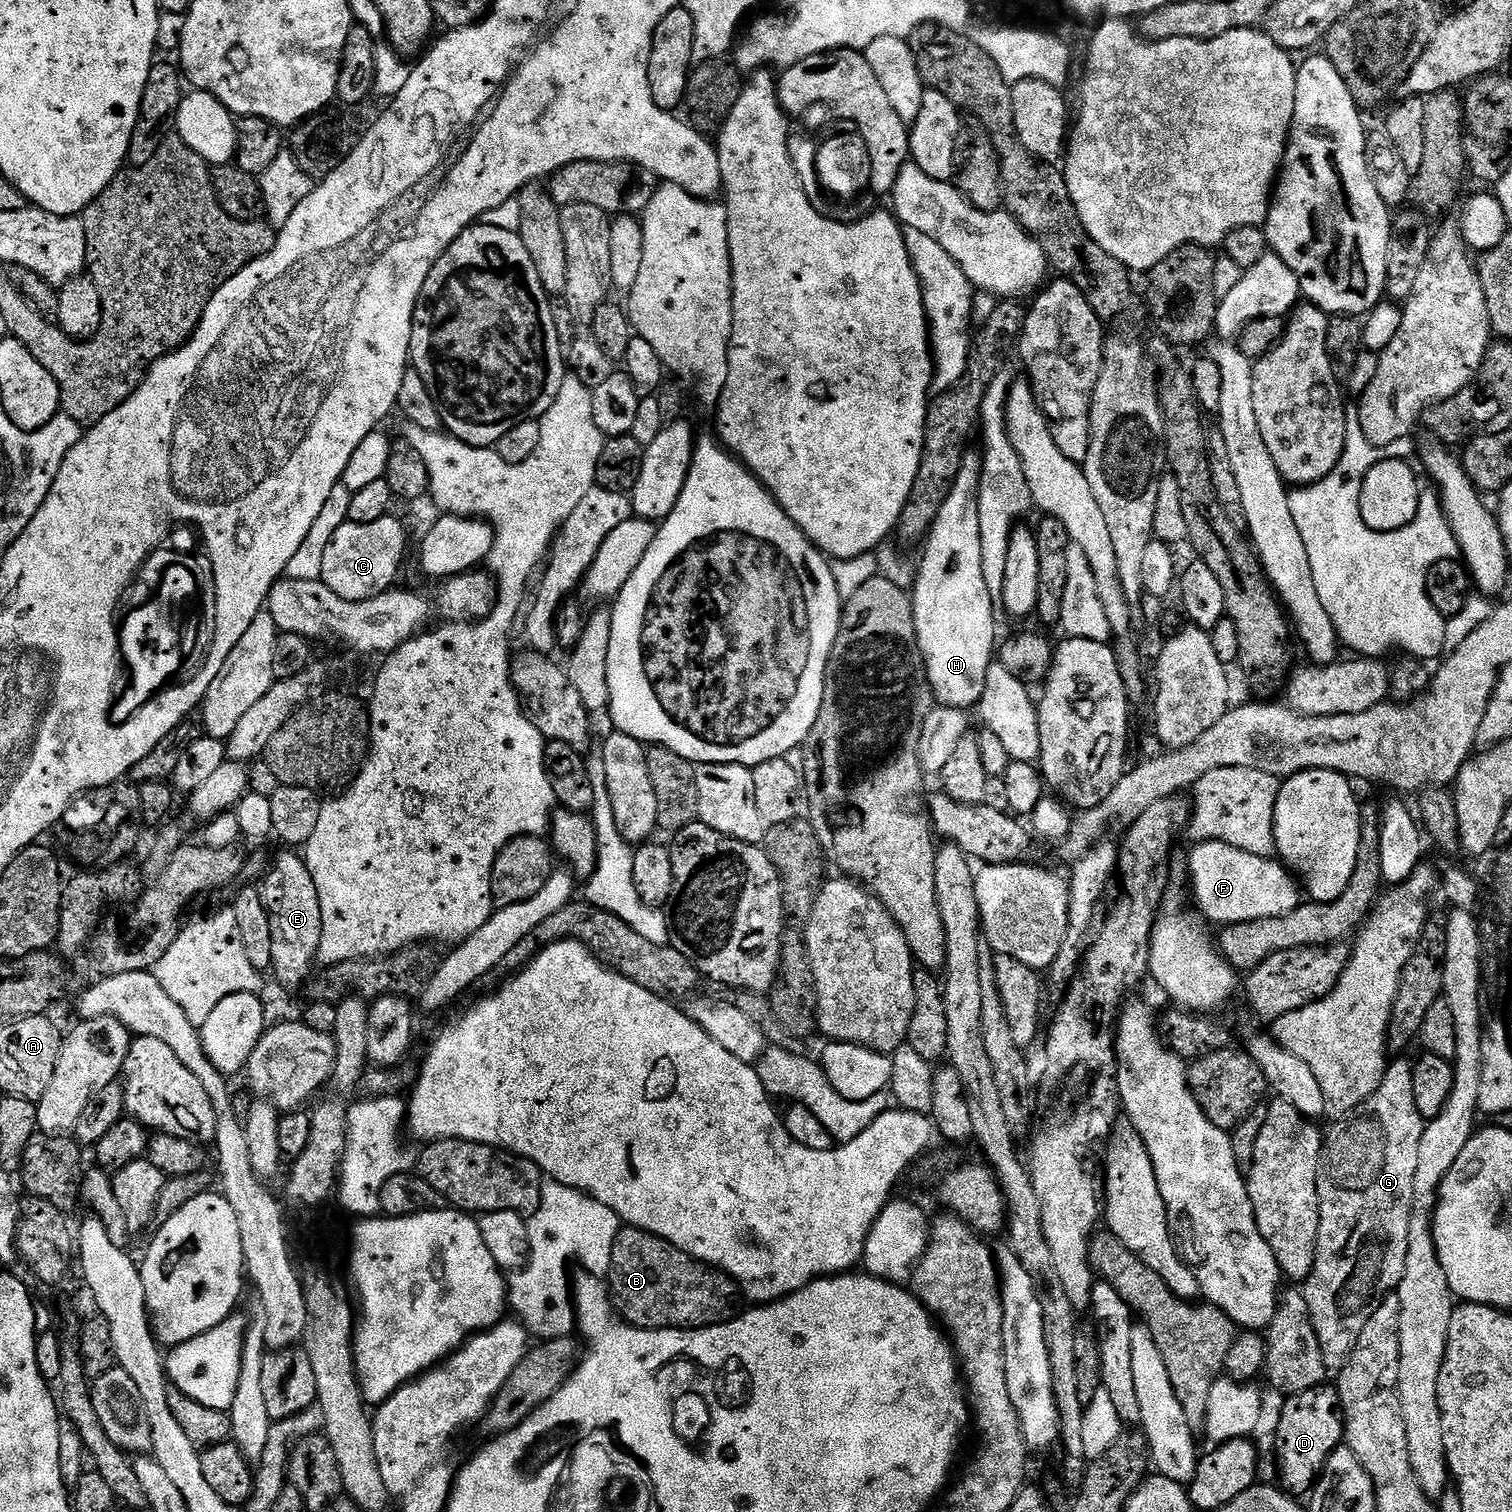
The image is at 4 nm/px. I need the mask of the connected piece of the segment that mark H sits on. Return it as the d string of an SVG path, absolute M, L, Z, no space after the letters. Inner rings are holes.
M965 451L962 458L962 466L958 466L958 474L952 483L950 494L946 494L946 502L942 502L938 518L932 527L928 529L926 543L924 548L924 557L920 560L920 568L914 572L914 587L911 589L912 609L914 610L914 626L918 634L918 646L920 653L924 655L924 668L928 672L928 681L932 687L933 697L945 708L963 708L965 710L979 705L980 698L984 693L986 686L986 674L991 670L994 663L994 653L998 648L998 639L996 640L996 608L997 605L990 598L990 590L986 586L986 574L982 574L982 526L980 525L980 483L982 482L982 470L984 469L984 458L979 451Z

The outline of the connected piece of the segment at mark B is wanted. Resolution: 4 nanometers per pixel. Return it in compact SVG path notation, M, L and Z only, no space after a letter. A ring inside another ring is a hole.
M621 1227L614 1238L612 1269L608 1271L607 1279L619 1315L637 1328L709 1328L736 1319L742 1311L742 1293L731 1276L640 1228Z

